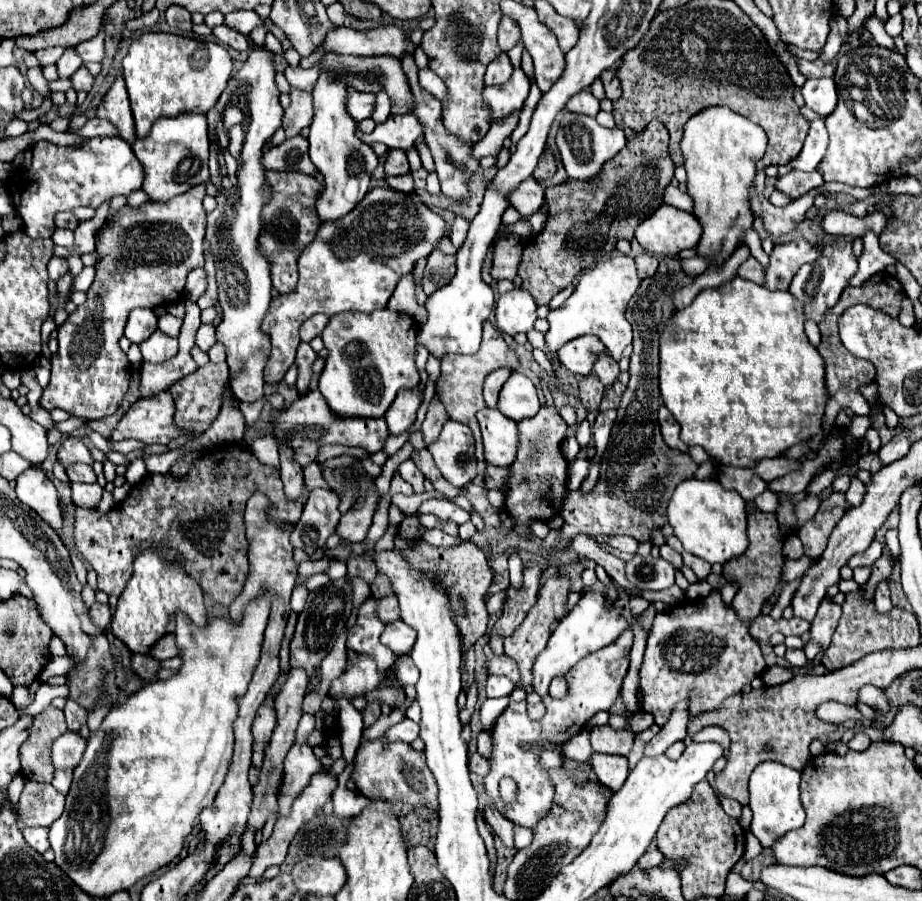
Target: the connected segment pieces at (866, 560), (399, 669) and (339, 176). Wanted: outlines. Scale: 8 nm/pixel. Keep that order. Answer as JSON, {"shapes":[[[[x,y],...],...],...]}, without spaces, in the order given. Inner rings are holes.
{"shapes":[[[[874,540],[866,552],[862,552],[858,556],[852,556],[848,560],[848,566],[850,568],[856,568],[856,566],[862,566],[862,564],[874,564],[880,556],[882,556],[882,542]]],[[[398,656],[394,662],[394,674],[402,686],[414,686],[418,682],[418,668],[410,656]]],[[[322,68],[310,94],[314,102],[314,118],[308,136],[310,160],[324,176],[324,190],[318,198],[316,208],[320,220],[336,220],[348,214],[366,196],[370,176],[378,166],[378,156],[374,154],[370,144],[364,144],[356,136],[358,124],[354,122],[354,118],[350,118],[350,112],[346,110],[348,86],[338,72]]]]}

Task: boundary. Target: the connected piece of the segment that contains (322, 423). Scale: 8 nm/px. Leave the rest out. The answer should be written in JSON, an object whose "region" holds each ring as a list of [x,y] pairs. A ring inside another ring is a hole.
{"region":[[[312,390],[306,396],[300,396],[288,410],[284,410],[278,420],[276,420],[276,432],[274,434],[284,434],[288,444],[294,448],[294,460],[300,466],[310,464],[316,456],[320,446],[326,444],[342,444],[342,446],[360,446],[368,454],[374,454],[382,450],[384,440],[388,436],[388,428],[384,418],[342,418],[334,416],[326,400],[322,398],[320,390]]]}

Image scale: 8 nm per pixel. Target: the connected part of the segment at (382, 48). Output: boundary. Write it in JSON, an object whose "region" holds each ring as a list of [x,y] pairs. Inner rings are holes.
{"region":[[[380,26],[368,32],[358,32],[352,28],[332,28],[326,34],[326,42],[314,54],[302,56],[298,66],[304,70],[316,66],[326,52],[352,54],[352,56],[390,54],[402,58],[404,52],[412,52],[412,50],[414,46],[398,26]]]}

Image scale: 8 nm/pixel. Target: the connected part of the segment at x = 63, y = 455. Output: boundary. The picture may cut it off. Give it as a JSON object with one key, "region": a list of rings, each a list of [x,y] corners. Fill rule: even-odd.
{"region":[[[66,438],[60,448],[58,448],[58,460],[64,468],[68,468],[74,462],[84,462],[84,464],[94,464],[94,458],[90,456],[90,450],[84,446],[80,438]]]}

